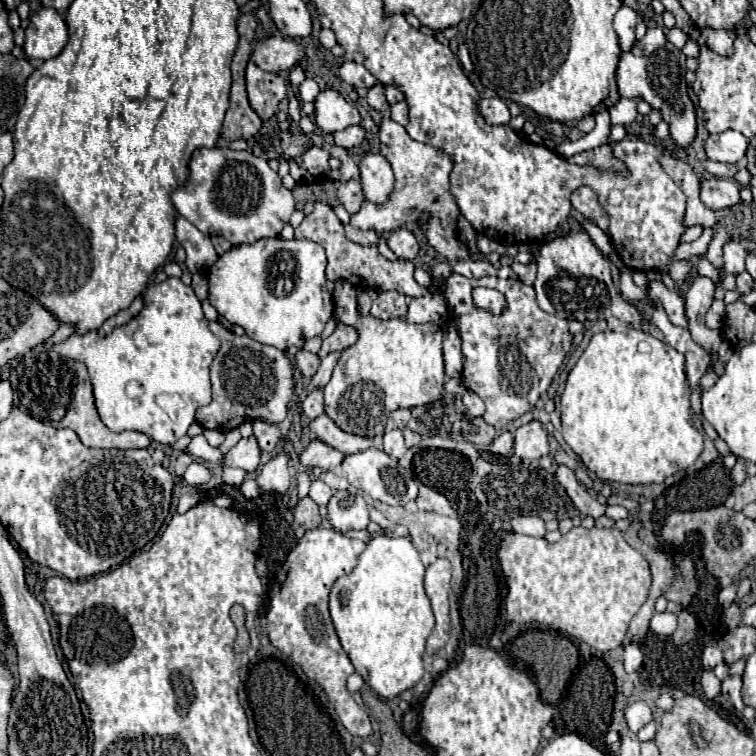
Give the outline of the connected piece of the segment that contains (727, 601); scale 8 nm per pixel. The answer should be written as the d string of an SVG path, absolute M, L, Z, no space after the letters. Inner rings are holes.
M736 584L728 586L728 588L721 588L718 593L718 602L722 608L728 608L736 598Z

